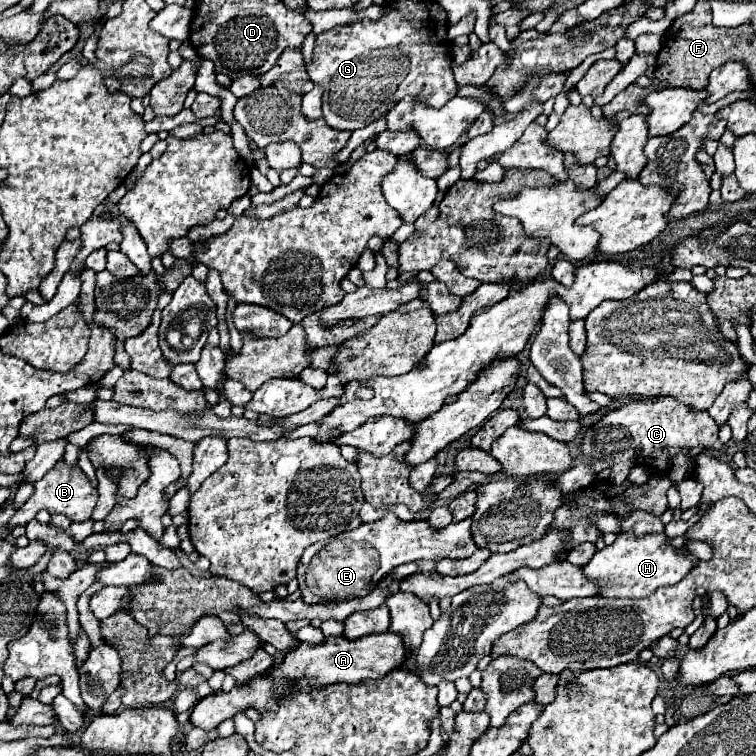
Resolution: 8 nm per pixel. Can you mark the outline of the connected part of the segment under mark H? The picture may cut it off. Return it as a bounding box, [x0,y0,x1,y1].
[582,532,698,598]

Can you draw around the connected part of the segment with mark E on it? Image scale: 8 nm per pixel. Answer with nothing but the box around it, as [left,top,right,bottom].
[298,512,478,604]

